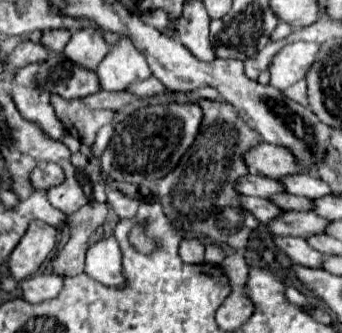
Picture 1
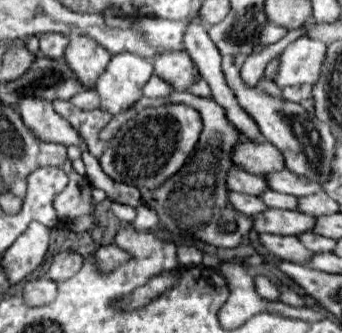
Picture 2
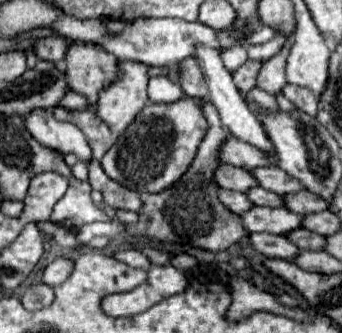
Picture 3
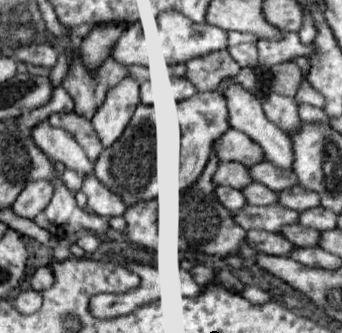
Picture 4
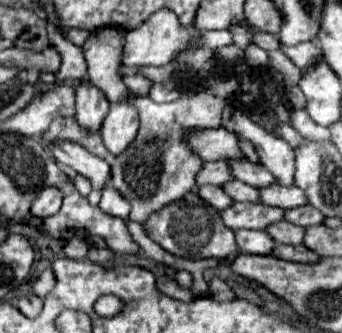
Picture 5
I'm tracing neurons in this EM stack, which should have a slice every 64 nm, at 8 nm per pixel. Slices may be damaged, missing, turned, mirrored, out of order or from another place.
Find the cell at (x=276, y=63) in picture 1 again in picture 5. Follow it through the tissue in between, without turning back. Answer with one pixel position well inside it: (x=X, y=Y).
(x=321, y=86)

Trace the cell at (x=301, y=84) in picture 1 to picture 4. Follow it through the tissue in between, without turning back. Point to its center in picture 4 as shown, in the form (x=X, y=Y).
(x=307, y=95)

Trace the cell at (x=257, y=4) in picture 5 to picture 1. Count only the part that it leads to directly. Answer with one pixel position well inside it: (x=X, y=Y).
(x=301, y=10)

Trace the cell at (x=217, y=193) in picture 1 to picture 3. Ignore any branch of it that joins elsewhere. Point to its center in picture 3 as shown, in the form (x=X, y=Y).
(x=190, y=212)

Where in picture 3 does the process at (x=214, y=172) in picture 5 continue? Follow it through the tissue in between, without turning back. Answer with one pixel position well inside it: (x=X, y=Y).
(x=230, y=178)

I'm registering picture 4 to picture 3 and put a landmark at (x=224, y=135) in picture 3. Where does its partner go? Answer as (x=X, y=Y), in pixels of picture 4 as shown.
(x=235, y=134)

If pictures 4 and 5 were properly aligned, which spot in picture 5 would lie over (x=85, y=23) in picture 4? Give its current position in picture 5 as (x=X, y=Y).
(x=92, y=22)

